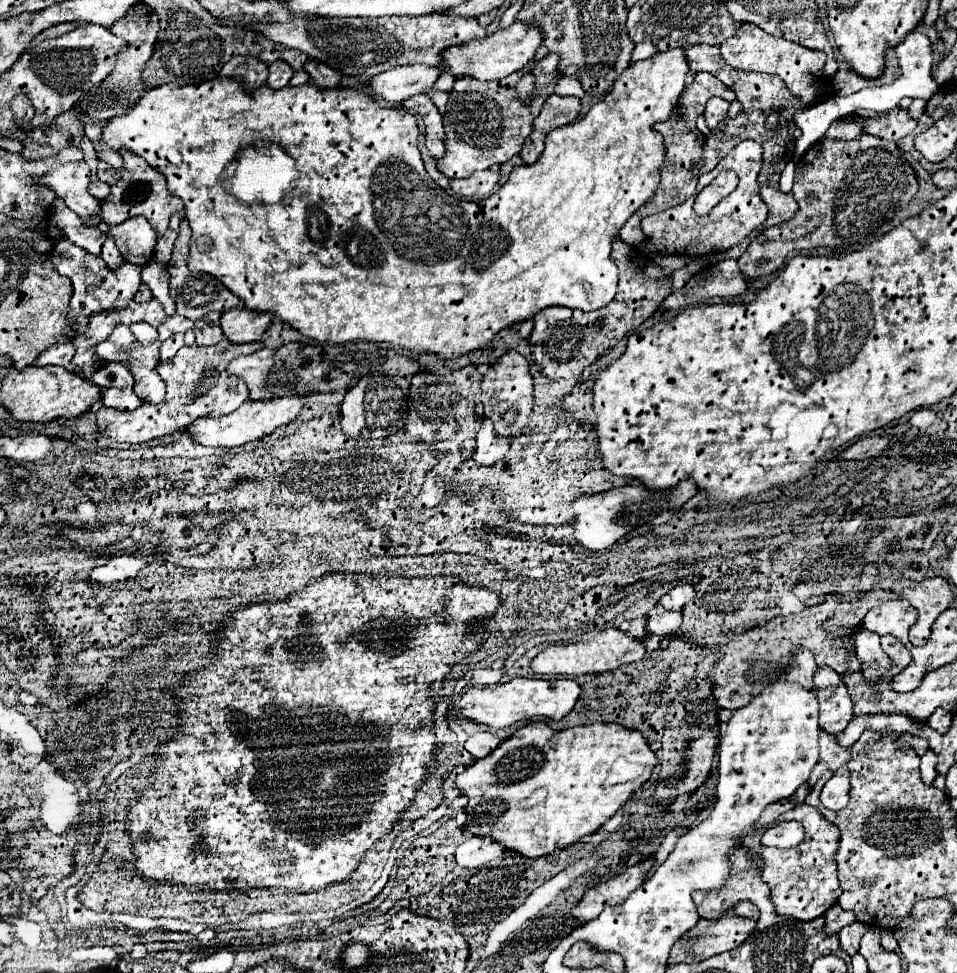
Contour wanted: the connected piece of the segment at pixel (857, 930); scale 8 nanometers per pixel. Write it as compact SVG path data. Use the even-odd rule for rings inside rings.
M854 921L852 925L844 927L838 935L840 935L840 943L842 943L842 949L850 955L858 953L858 943L862 939L862 935L868 931L868 925L866 923L860 923L860 921Z

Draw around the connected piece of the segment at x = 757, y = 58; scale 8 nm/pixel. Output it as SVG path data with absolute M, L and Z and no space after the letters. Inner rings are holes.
M742 23L738 29L740 31L736 31L734 37L726 39L720 45L722 59L730 67L742 69L742 71L762 71L762 73L778 75L786 83L790 93L794 97L802 99L804 107L824 101L824 95L820 95L820 91L818 91L822 85L826 87L826 83L828 83L826 79L818 79L824 75L824 63L826 63L826 55L822 51L814 51L804 45L786 41L784 37L772 37L752 23Z

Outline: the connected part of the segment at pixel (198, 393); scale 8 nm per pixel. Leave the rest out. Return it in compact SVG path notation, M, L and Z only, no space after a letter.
M222 339L220 343L210 345L210 347L184 345L172 361L156 365L156 373L166 383L164 401L158 405L142 403L142 407L136 407L134 411L116 411L116 409L108 409L108 407L100 407L96 413L98 423L108 425L108 431L102 431L102 435L106 435L118 443L146 443L156 437L184 431L198 417L218 417L224 413L232 413L248 399L250 391L248 391L246 381L230 375L226 371L226 367L234 357L256 353L262 347L264 347L262 343L236 345L228 339Z

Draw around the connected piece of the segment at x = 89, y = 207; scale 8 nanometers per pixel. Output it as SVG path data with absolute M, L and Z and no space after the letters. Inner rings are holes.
M84 161L78 163L66 163L56 167L56 173L48 173L42 177L44 185L52 187L58 197L64 199L64 203L78 213L78 217L88 219L96 217L100 211L100 201L88 195L86 187L90 183L90 171Z

